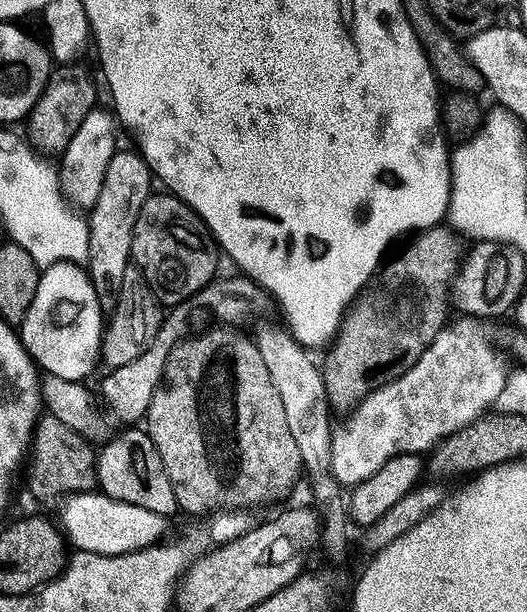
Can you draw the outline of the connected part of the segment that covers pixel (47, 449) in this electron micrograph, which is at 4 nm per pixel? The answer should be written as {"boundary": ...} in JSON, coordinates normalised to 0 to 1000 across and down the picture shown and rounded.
{"boundary":[[[82,675],[68,694],[57,717],[53,737],[53,766],[49,794],[57,807],[72,820],[95,820],[101,814],[123,815],[135,807],[169,807],[190,779],[182,735],[165,717],[154,716],[129,693],[106,686],[106,680]]]}

